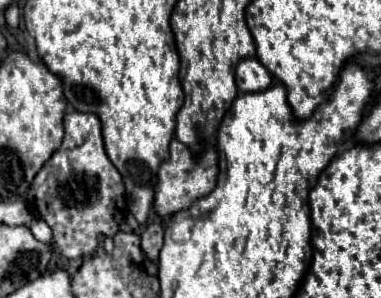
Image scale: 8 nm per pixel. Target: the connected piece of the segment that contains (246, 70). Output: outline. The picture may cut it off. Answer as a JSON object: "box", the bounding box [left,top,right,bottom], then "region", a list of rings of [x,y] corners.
{"box":[236,59,272,93],"region":[[[242,59],[236,67],[236,85],[242,93],[264,91],[272,85],[272,75],[266,71],[266,67],[262,67],[258,59]]]}

